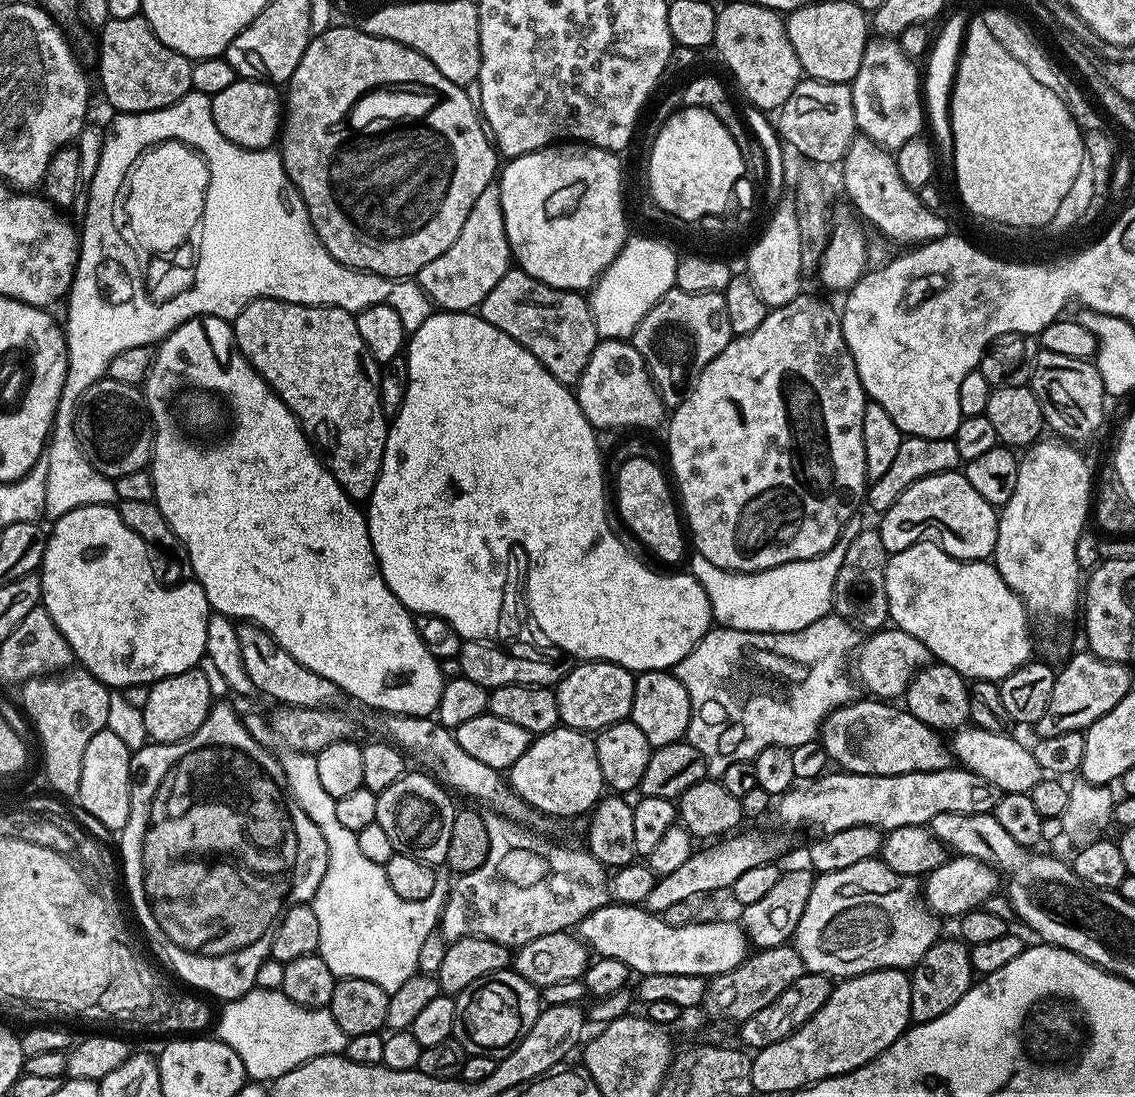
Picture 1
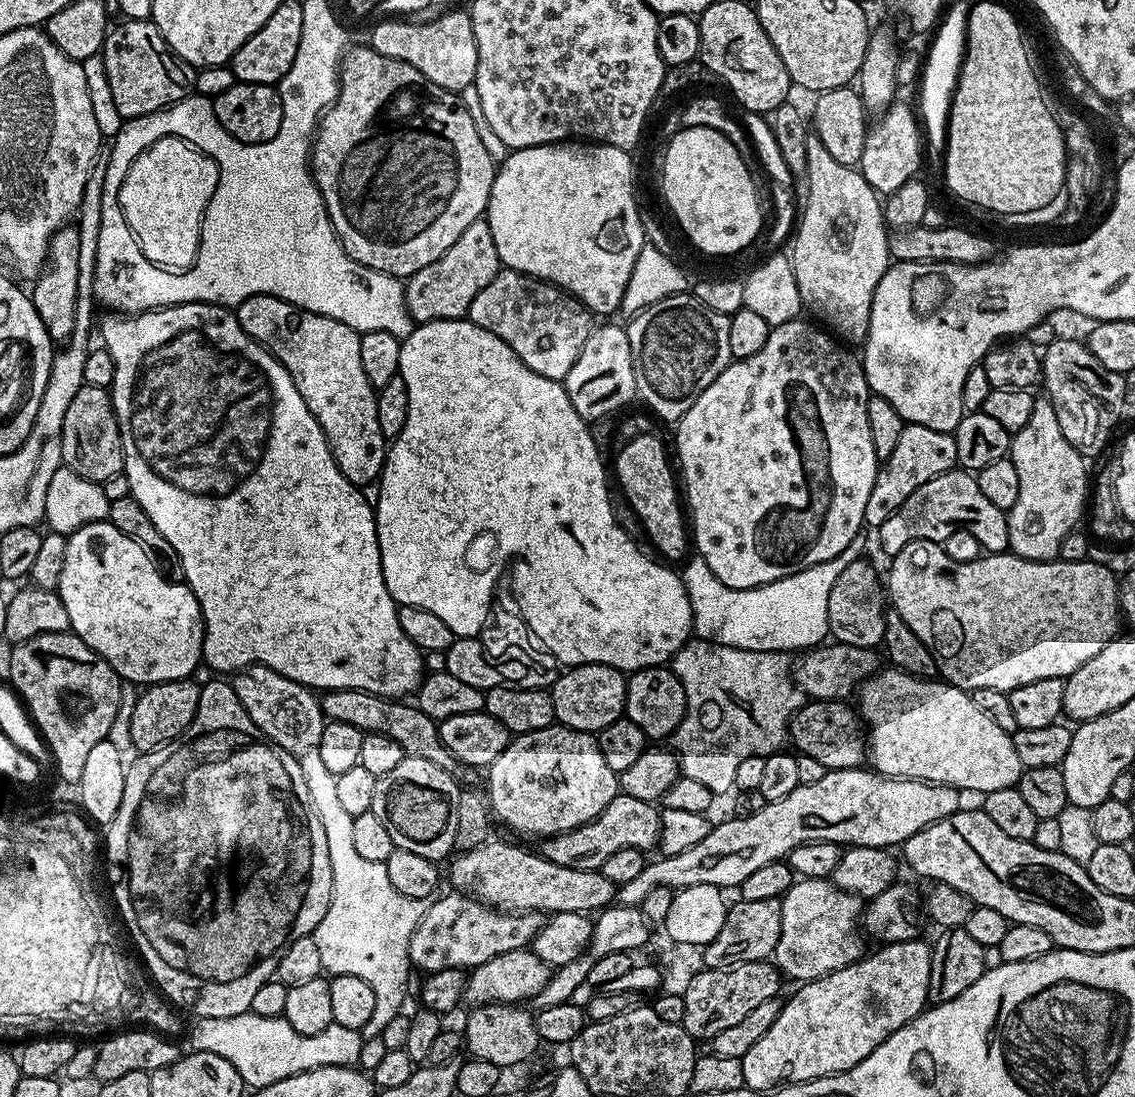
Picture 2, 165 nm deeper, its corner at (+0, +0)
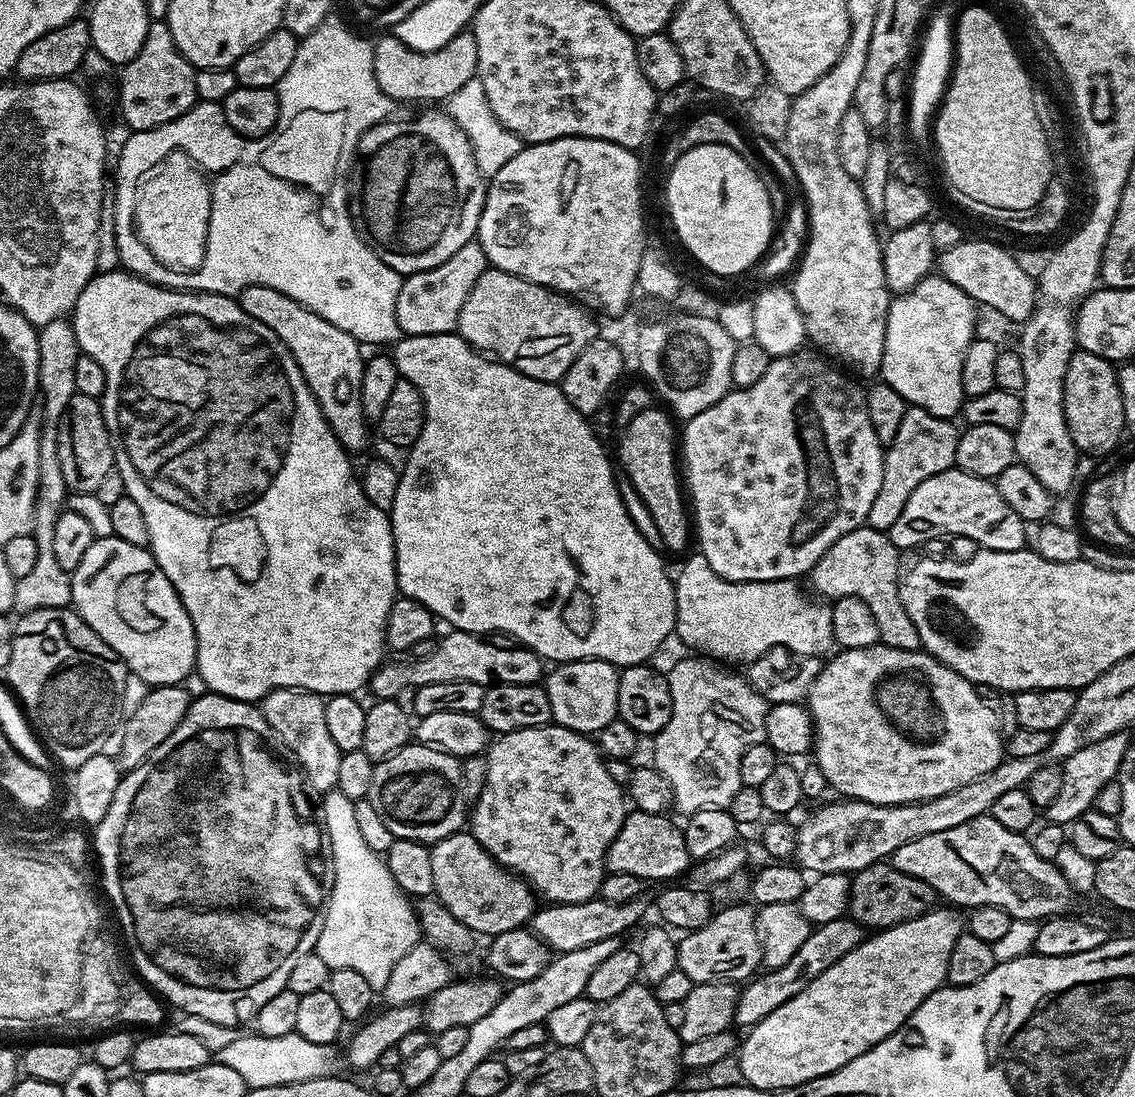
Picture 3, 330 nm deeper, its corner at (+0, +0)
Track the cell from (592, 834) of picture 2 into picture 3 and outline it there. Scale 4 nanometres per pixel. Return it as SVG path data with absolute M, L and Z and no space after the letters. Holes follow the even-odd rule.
M635 810L629 811L624 818L624 825L618 830L618 834L614 838L614 842L610 842L610 846L608 847L608 853L606 854L606 858L604 859L604 866L608 872L617 872L618 874L634 874L634 878L638 878L639 880L643 880L645 882L651 882L651 880L668 880L664 882L672 882L675 876L680 876L684 871L687 870L688 864L691 865L693 863L693 859L691 854L686 850L686 842L684 841L684 833L682 831L681 825L679 823L675 824L674 821L668 820L669 817L667 815L659 816L658 814L646 814L645 812L637 812Z

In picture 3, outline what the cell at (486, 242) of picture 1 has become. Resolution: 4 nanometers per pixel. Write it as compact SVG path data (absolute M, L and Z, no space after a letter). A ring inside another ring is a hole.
M473 242L462 246L462 250L457 250L452 257L446 258L442 266L434 266L430 270L403 277L396 307L401 333L404 336L429 336L456 332L456 323L462 314L462 306L466 306L466 298L470 298L474 282L482 278L489 266L488 255L482 250L480 243Z

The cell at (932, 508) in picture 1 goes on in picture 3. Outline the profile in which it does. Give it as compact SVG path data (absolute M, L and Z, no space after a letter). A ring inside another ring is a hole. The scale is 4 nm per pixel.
M953 466L947 472L934 474L934 478L926 478L926 482L910 494L902 515L887 534L901 550L916 548L939 536L965 536L989 552L1019 552L1025 547L1024 528L1025 520L1006 506L992 480L966 474Z

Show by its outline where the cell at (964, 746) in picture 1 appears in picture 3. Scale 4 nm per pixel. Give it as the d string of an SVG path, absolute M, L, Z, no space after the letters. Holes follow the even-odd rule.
M875 644L872 648L846 648L837 651L831 657L832 661L825 663L820 669L818 678L812 684L812 688L808 691L806 697L806 707L812 713L812 726L814 729L814 763L822 770L822 774L826 774L829 789L834 793L841 792L841 797L850 800L865 800L867 804L913 804L919 800L929 800L930 798L938 798L942 794L950 794L950 790L958 790L958 786L966 786L966 782L974 782L974 778L982 778L982 774L992 772L994 766L998 766L1002 759L1002 738L998 734L998 722L994 722L994 713L991 712L990 706L986 706L986 702L981 698L977 685L971 684L966 678L962 678L962 674L958 674L954 670L950 670L950 666L946 666L940 660L935 660L933 656L929 656L927 652L921 650L918 652L907 652L906 650L898 650L897 648L888 648L885 644Z

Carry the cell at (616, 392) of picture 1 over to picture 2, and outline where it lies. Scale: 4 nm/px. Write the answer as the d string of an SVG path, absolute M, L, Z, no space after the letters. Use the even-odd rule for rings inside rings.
M612 322L601 323L604 324L601 328L600 325L593 327L586 338L586 346L582 346L582 354L578 354L578 362L570 366L570 374L562 381L570 402L574 402L574 410L578 410L586 422L600 420L638 396L627 327L608 323Z

